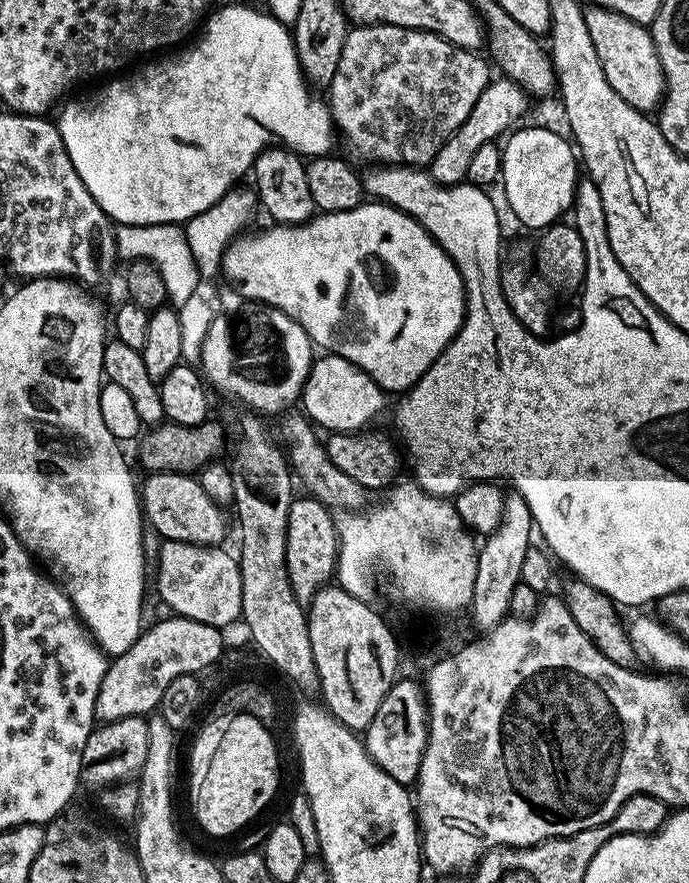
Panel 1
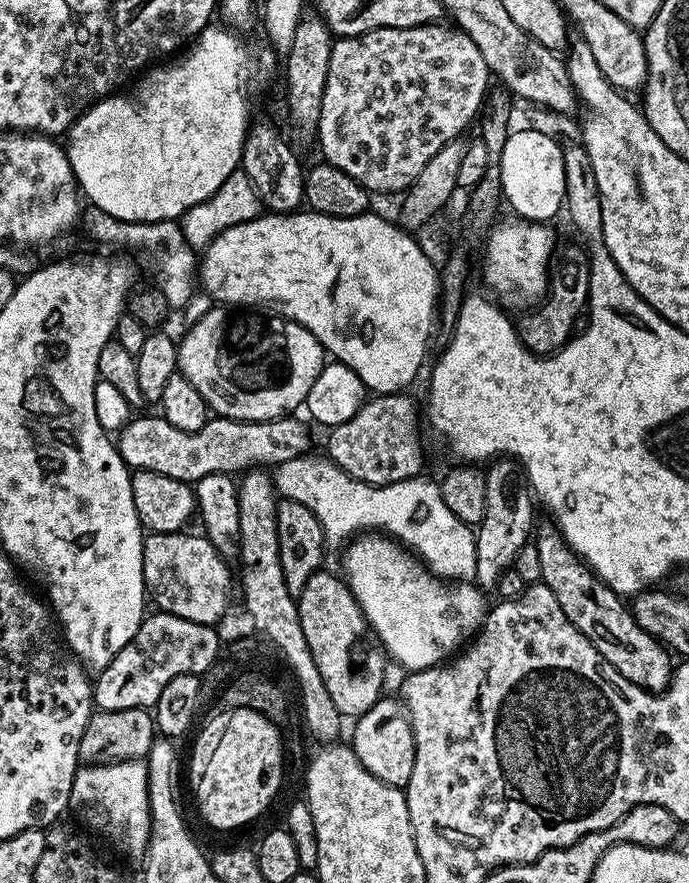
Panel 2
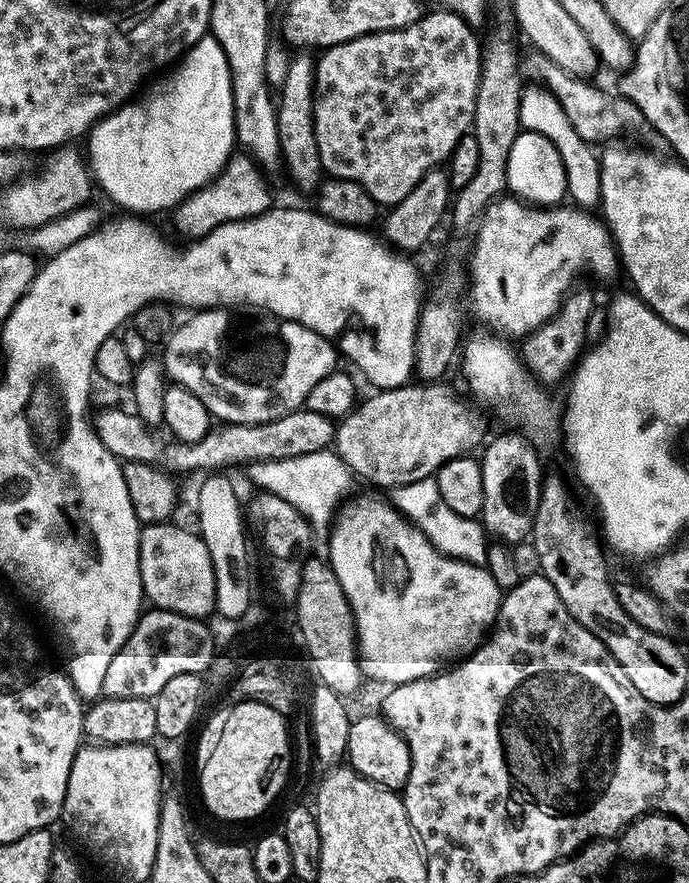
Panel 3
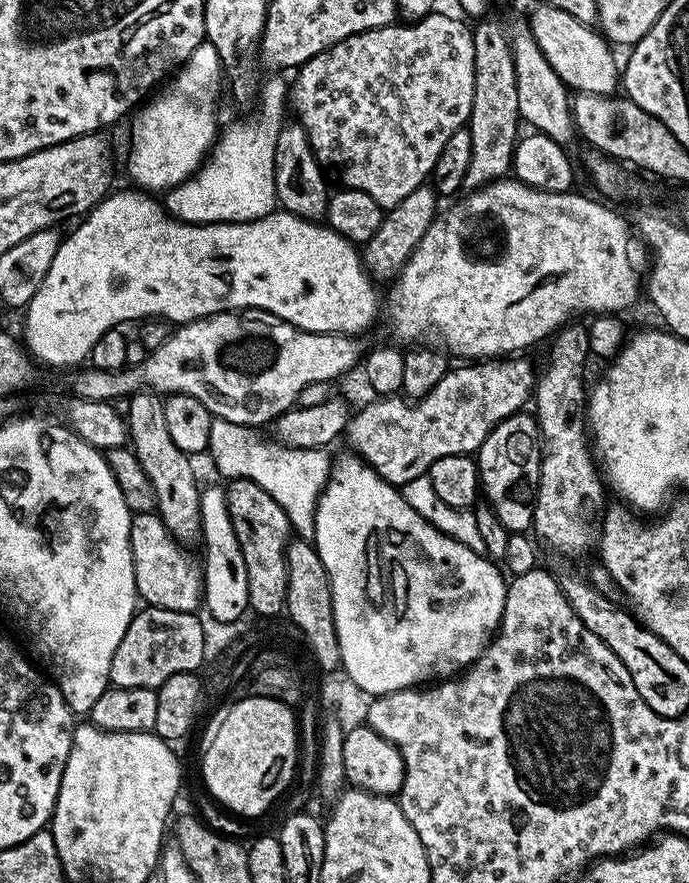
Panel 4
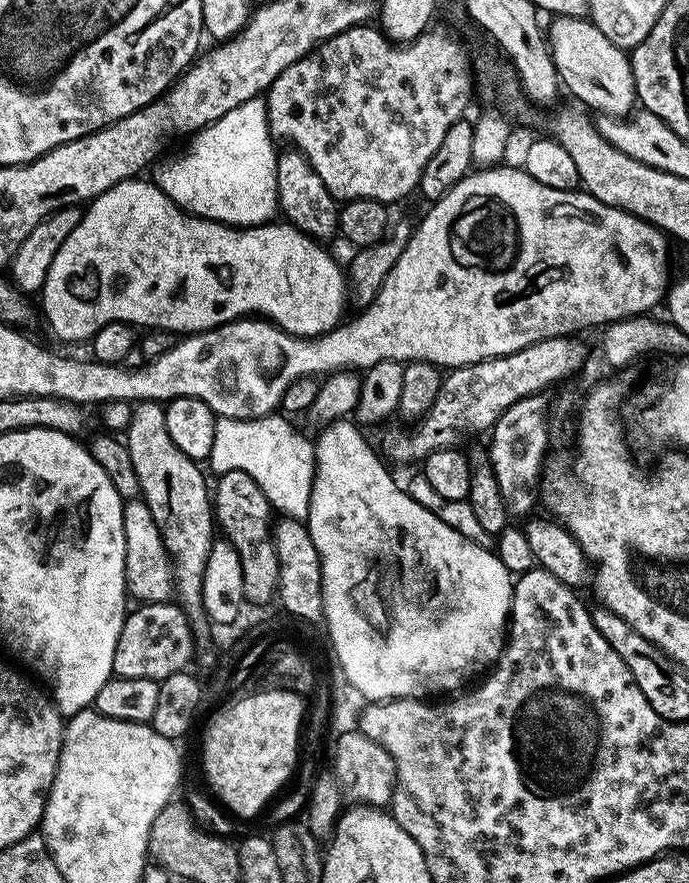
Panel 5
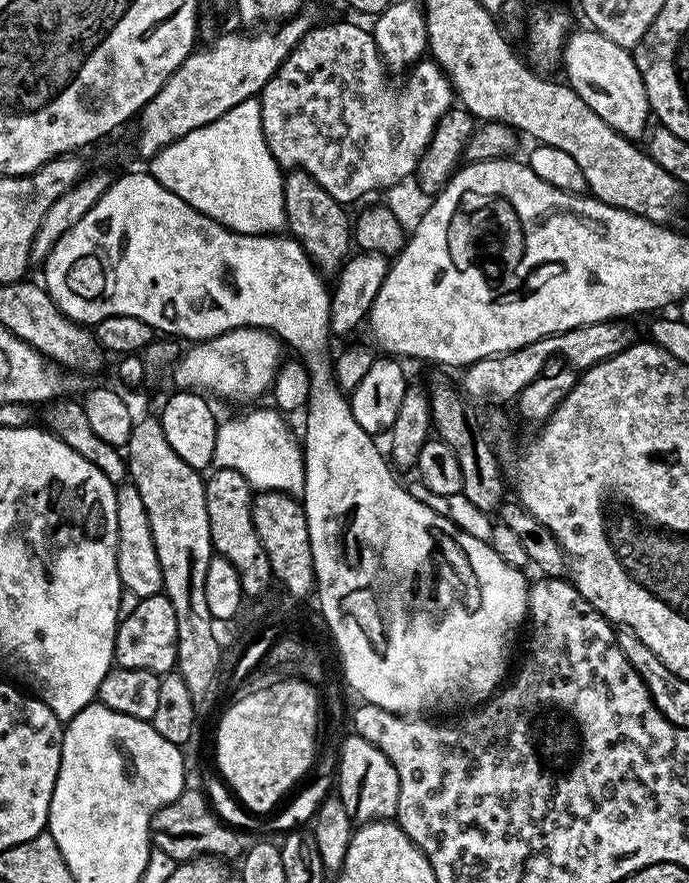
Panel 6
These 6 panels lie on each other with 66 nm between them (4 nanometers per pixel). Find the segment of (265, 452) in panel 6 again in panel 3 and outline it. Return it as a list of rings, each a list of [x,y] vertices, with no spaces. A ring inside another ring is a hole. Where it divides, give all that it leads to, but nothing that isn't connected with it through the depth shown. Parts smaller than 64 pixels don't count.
[[[333,449],[314,451],[313,454],[298,455],[297,458],[264,460],[247,467],[249,478],[261,491],[277,494],[294,506],[306,518],[312,532],[313,557],[328,561],[329,534],[339,506],[353,491],[354,477]]]

